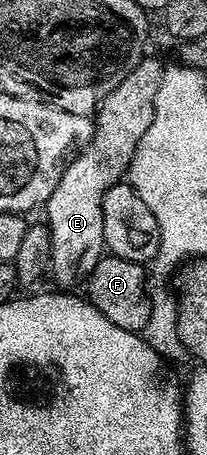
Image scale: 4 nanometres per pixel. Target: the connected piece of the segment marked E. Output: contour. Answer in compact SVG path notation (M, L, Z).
M145 55L138 67L110 91L110 95L100 103L94 114L92 137L87 145L75 154L64 169L64 175L54 195L46 202L48 218L46 224L52 236L51 276L61 290L72 291L76 284L87 282L105 252L102 235L102 199L110 187L121 184L131 170L134 151L150 128L159 99L159 88L164 79L165 62Z

